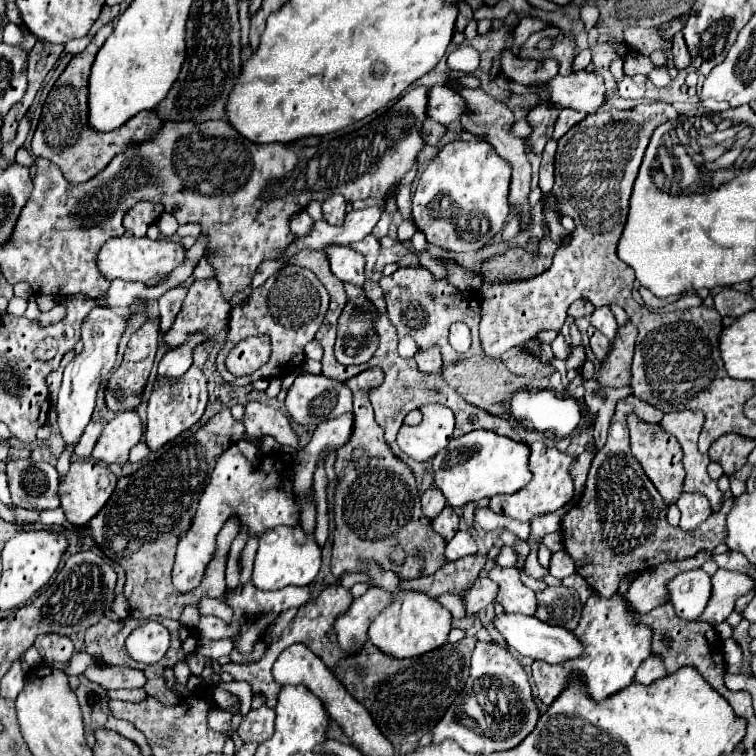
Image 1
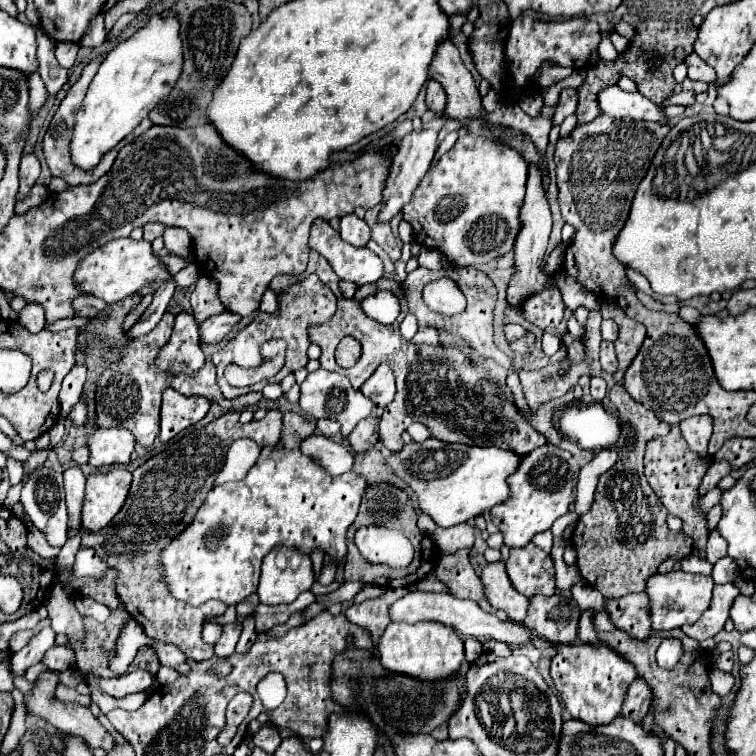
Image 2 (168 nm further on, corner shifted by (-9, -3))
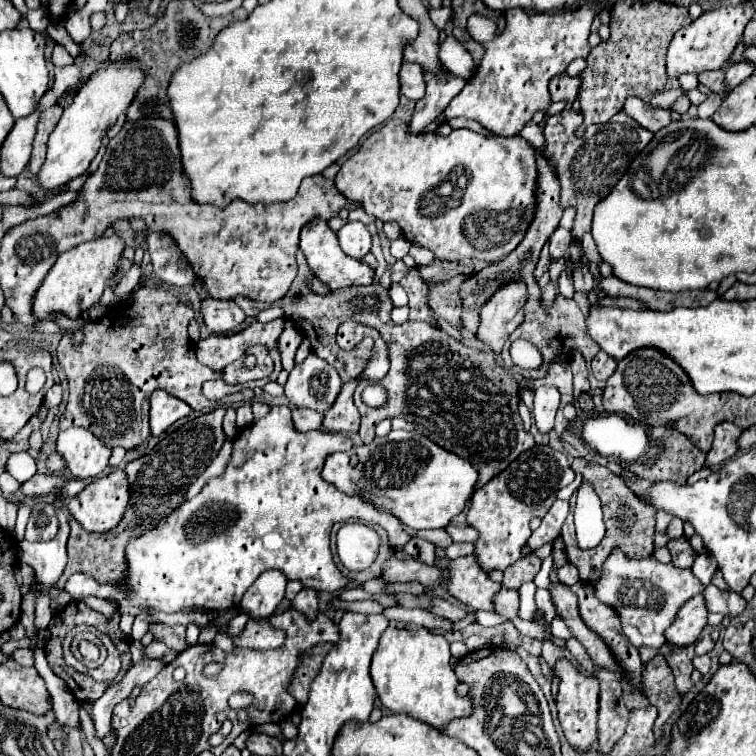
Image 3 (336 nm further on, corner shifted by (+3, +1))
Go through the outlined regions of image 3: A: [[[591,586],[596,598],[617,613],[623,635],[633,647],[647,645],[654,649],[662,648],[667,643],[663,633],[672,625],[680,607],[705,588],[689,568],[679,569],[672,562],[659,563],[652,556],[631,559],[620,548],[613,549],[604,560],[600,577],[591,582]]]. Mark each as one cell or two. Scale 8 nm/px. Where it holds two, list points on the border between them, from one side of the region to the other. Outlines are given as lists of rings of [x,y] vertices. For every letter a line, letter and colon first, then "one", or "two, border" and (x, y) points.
A: one

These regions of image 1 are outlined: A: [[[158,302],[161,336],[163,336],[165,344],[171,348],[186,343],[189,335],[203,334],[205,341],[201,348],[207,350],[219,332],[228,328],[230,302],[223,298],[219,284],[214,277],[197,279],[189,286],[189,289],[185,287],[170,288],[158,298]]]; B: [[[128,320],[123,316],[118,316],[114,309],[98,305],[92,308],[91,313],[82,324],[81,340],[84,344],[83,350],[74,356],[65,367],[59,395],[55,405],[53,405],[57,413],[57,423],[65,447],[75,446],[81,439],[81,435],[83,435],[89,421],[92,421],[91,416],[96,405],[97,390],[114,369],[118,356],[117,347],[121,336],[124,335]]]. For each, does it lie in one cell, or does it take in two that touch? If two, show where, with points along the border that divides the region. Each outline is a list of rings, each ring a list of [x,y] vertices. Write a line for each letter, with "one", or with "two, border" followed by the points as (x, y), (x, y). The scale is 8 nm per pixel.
A: two, border (187, 288), (181, 307), (163, 337)
B: one

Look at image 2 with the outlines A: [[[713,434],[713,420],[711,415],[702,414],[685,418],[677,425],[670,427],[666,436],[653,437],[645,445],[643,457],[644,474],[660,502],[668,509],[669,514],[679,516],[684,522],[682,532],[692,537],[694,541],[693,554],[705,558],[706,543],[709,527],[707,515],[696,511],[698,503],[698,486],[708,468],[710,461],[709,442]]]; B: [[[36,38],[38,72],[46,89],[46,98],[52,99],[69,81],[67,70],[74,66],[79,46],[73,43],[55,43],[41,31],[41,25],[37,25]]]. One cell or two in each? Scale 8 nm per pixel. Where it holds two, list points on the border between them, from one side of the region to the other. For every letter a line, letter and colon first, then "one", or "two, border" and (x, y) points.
A: two, border (679, 424), (680, 434), (686, 444), (707, 461)
B: two, border (56, 43), (54, 45), (54, 56), (66, 70)

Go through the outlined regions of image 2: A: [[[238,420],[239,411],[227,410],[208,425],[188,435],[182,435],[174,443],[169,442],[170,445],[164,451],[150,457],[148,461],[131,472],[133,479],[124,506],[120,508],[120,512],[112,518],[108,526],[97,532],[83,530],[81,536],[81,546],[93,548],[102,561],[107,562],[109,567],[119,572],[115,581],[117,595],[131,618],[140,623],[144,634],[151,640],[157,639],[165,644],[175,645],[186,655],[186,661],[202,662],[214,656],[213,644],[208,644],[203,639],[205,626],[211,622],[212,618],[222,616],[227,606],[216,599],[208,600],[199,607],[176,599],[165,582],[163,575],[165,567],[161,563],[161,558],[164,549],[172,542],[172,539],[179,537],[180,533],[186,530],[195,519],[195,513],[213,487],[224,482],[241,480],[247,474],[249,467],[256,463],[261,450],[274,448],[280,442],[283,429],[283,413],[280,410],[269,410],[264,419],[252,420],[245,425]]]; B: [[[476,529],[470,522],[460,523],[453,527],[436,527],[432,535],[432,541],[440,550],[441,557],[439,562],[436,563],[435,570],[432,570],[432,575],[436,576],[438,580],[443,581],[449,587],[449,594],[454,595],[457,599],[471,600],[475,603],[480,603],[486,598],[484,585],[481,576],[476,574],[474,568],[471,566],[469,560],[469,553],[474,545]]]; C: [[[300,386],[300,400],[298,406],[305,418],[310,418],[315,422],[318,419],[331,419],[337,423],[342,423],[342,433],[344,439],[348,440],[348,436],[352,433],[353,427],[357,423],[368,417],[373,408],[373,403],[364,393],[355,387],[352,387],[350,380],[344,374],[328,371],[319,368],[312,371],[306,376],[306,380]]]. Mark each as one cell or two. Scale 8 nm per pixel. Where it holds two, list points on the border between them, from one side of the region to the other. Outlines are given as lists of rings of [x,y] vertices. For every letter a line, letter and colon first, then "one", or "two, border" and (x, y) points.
A: two, border (261, 449), (249, 438), (236, 439), (225, 454), (223, 465), (213, 481), (214, 486)
B: two, border (469, 551), (467, 549), (460, 549), (455, 552), (441, 554)
C: one

